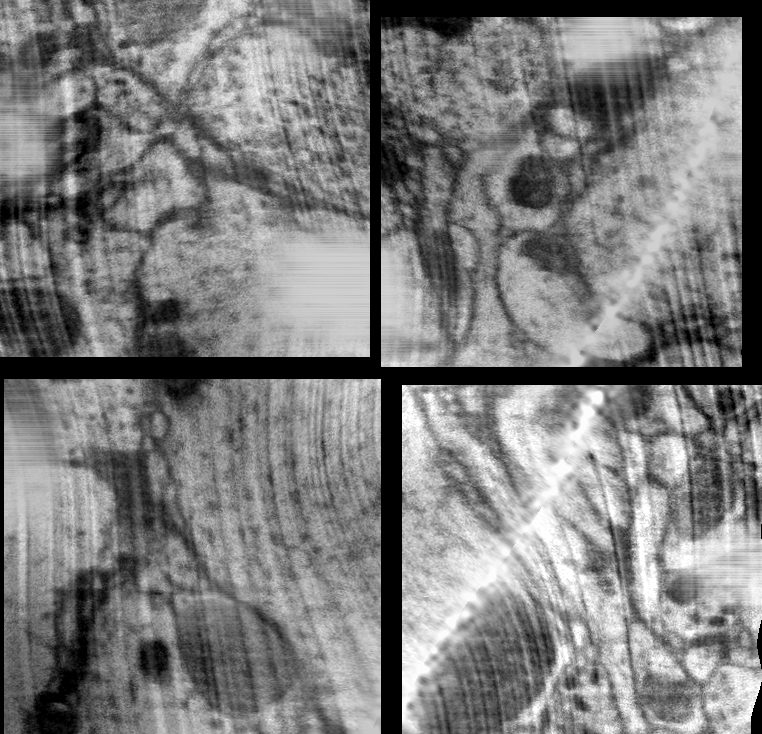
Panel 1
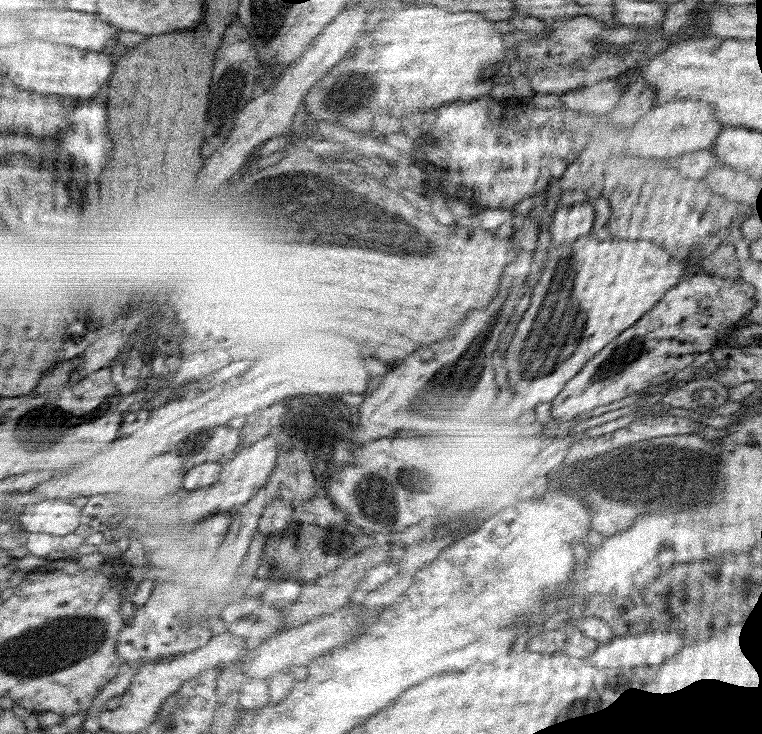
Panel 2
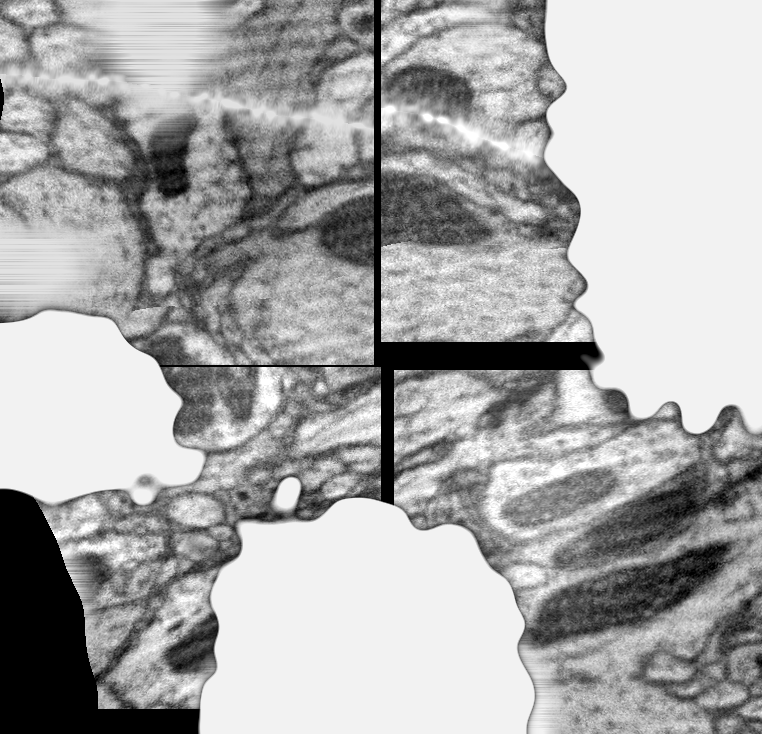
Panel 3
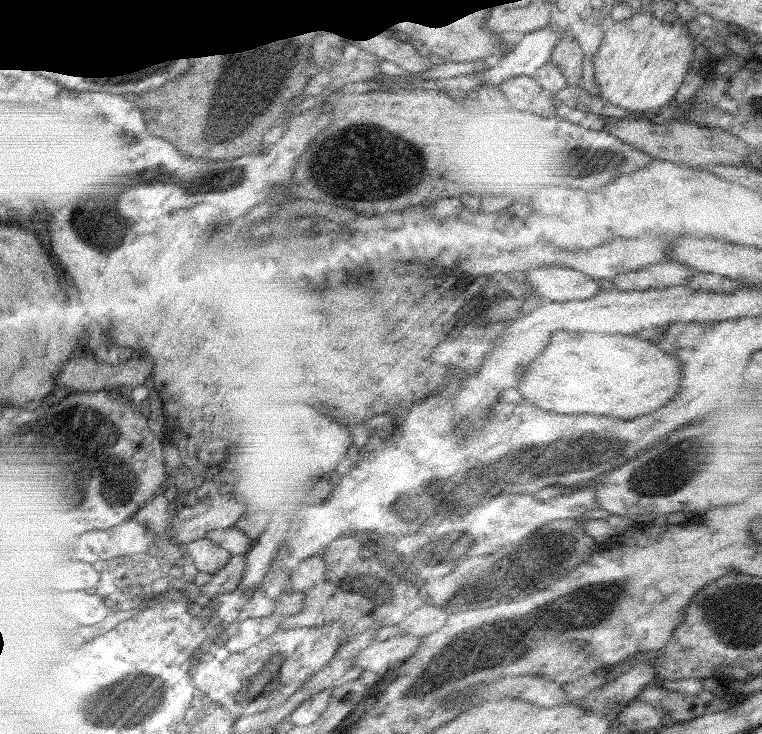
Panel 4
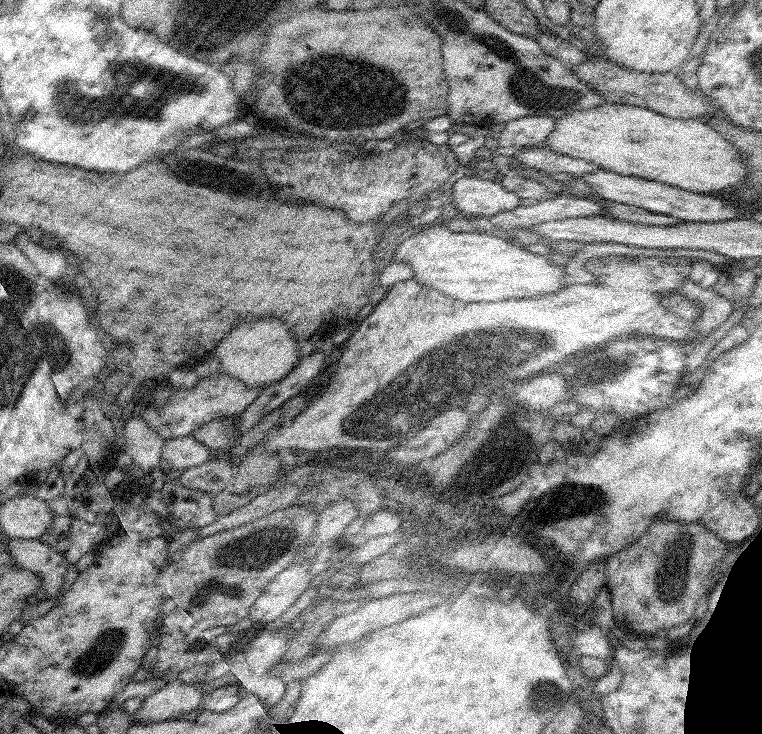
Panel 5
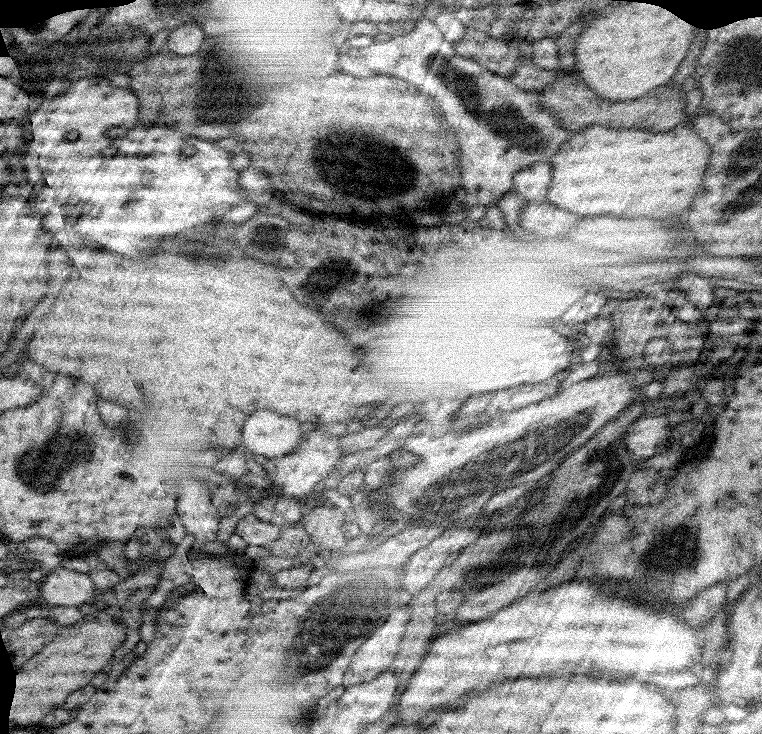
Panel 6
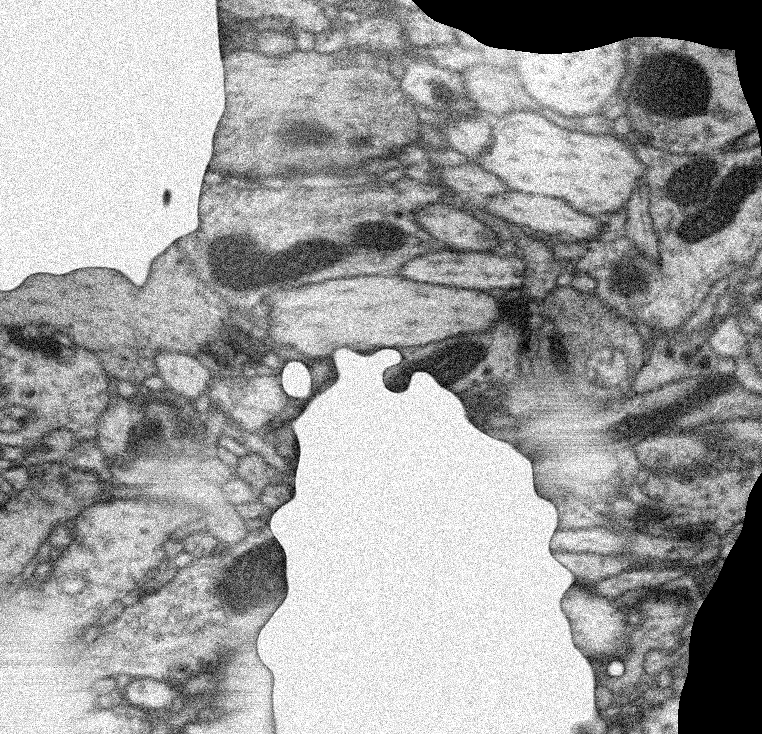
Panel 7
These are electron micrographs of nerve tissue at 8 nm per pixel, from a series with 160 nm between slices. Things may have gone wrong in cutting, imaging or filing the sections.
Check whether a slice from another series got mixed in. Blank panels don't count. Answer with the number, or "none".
1

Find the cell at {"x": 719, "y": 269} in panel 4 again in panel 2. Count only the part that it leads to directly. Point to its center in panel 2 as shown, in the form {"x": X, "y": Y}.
{"x": 761, "y": 157}

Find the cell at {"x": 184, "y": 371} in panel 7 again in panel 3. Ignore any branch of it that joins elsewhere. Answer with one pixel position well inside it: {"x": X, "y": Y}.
{"x": 414, "y": 415}

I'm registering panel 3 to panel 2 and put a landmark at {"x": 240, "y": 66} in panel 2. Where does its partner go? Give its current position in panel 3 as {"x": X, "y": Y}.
{"x": 322, "y": 71}

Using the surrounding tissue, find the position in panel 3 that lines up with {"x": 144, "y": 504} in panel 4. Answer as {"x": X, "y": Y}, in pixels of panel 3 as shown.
{"x": 265, "y": 433}

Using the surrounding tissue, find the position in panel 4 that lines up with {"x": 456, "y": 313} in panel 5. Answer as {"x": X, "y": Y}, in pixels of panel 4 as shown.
{"x": 520, "y": 421}

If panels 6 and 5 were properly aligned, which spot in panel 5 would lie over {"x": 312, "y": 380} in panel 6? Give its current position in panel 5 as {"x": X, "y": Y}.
{"x": 293, "y": 288}

